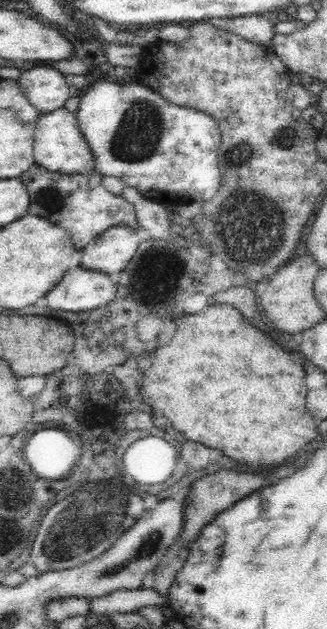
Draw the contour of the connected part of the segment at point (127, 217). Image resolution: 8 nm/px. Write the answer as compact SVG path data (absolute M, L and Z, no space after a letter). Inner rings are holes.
M34 163L26 172L20 176L22 182L26 185L29 192L29 209L28 213L42 218L47 218L50 222L62 227L68 237L72 240L73 246L77 251L86 248L86 244L94 241L102 232L112 226L131 226L134 230L138 230L138 219L134 206L130 204L122 195L114 195L110 193L102 182L103 175L96 169L89 173L72 173L62 174Z

